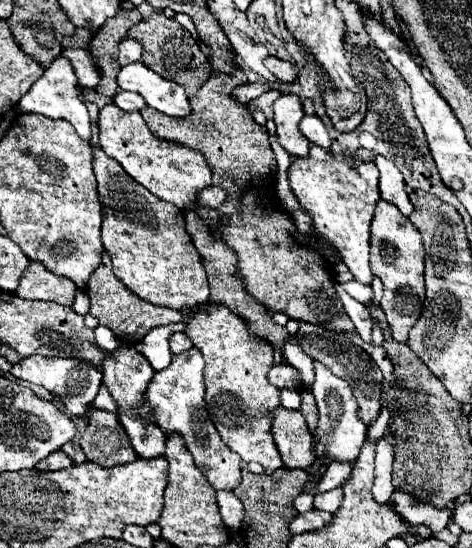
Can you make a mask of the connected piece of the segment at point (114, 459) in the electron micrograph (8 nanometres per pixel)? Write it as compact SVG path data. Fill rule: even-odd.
M104 410L88 412L88 428L80 438L80 448L90 462L100 466L118 466L136 460L122 424L114 414Z

